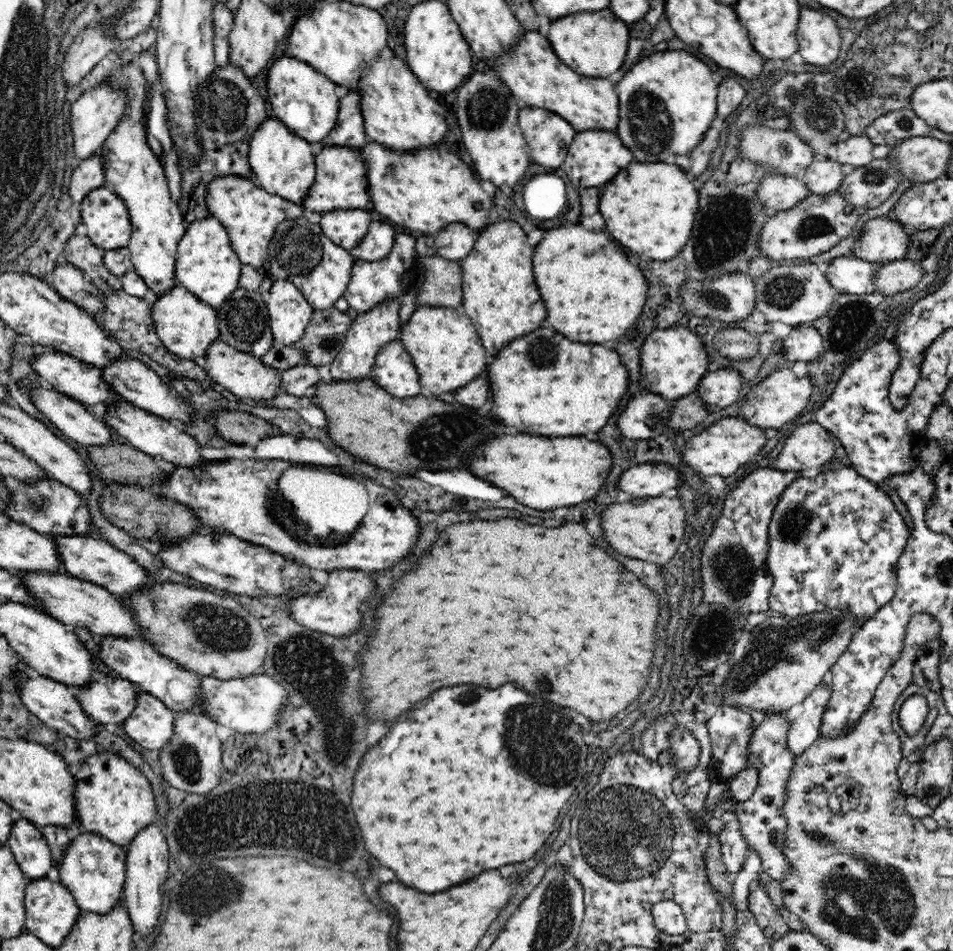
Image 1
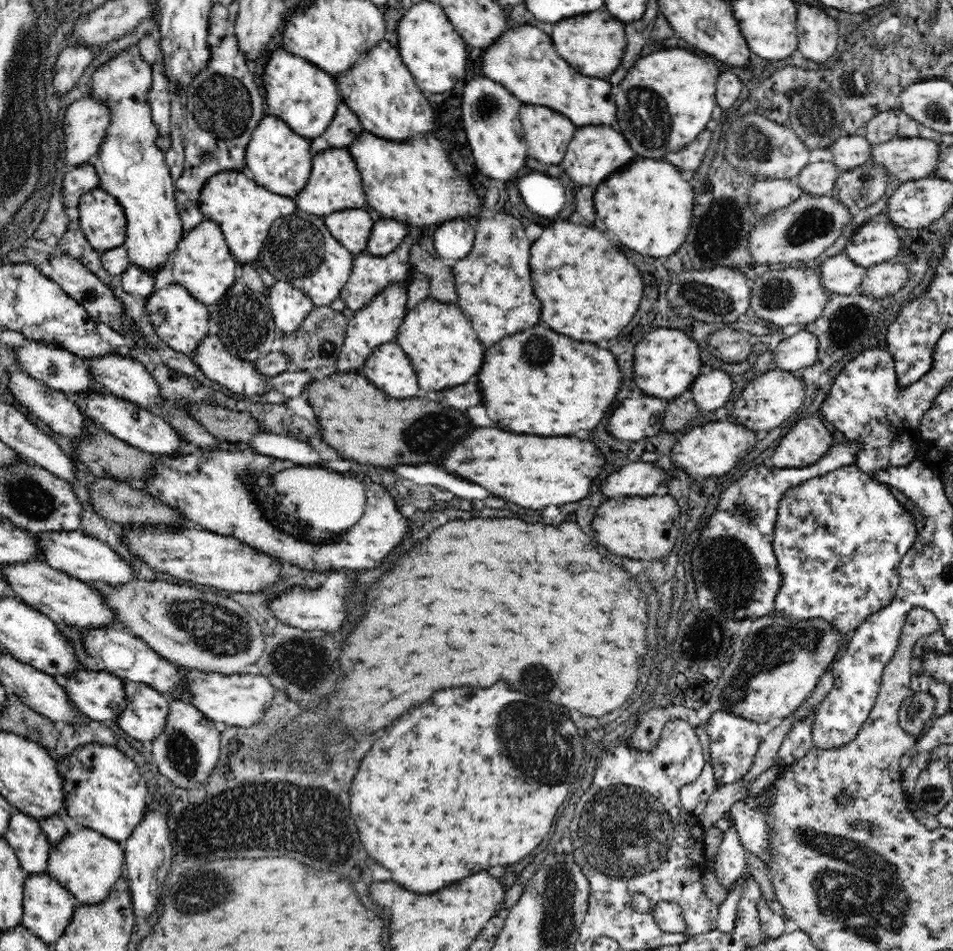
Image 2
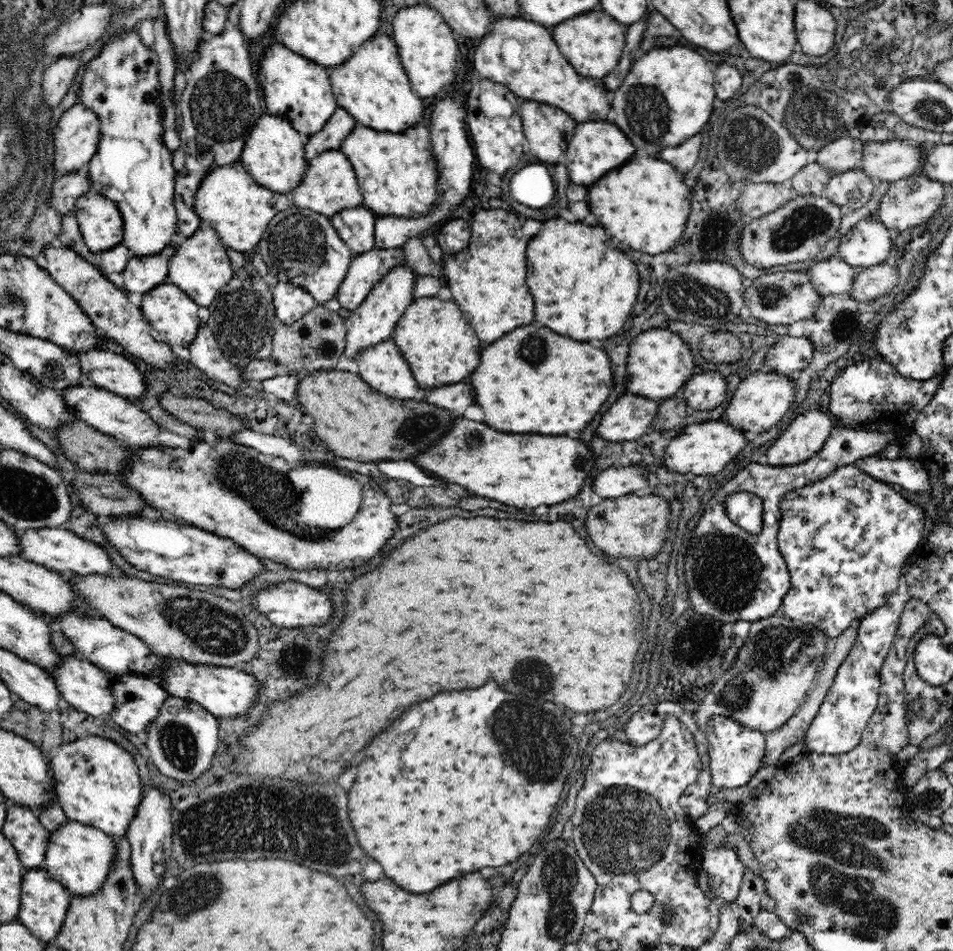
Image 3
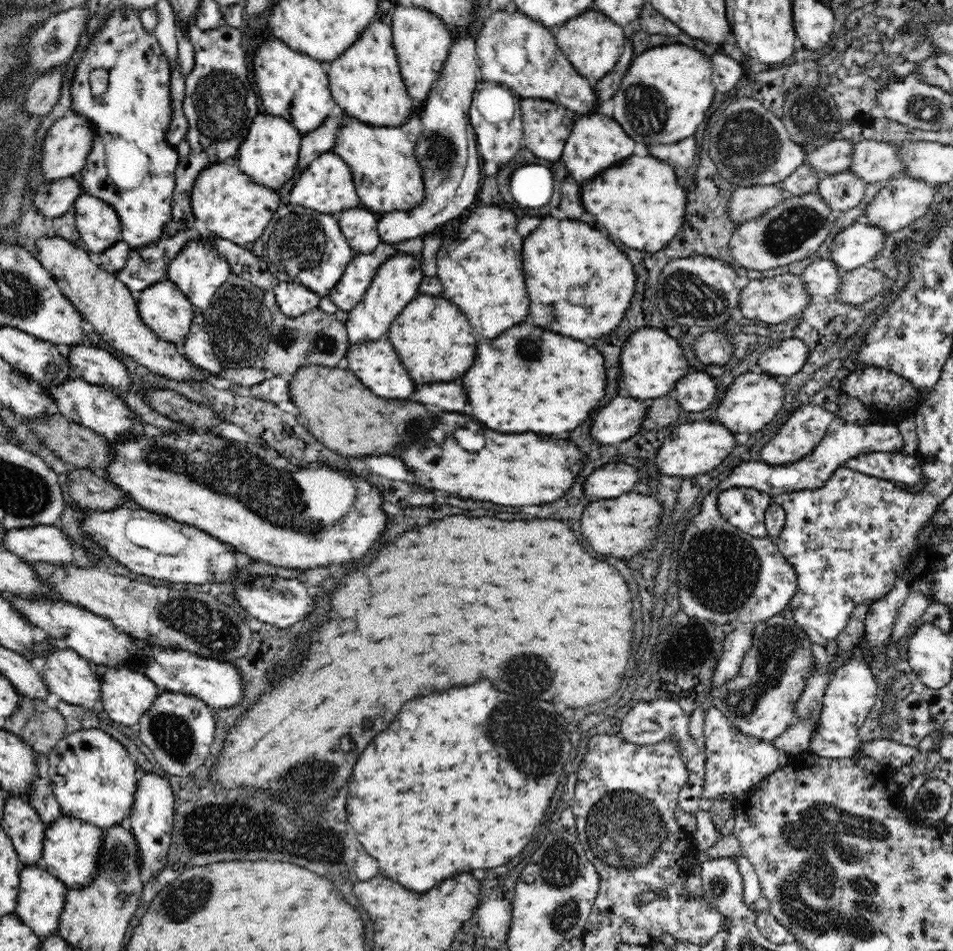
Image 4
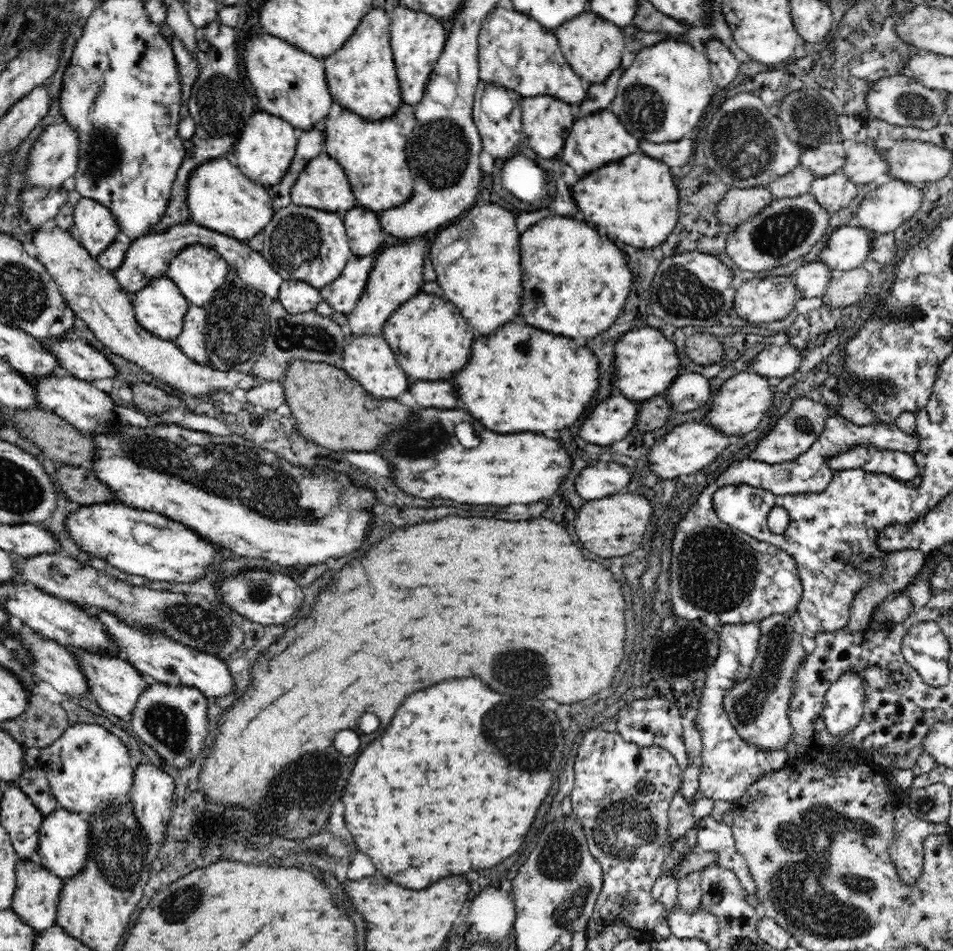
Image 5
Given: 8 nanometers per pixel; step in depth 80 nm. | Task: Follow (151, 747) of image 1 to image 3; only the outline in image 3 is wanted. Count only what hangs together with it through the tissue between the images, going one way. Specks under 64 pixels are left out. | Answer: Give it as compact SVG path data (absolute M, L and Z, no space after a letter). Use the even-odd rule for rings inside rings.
M125 673L113 676L109 692L113 698L112 720L134 735L147 730L170 695L150 677Z

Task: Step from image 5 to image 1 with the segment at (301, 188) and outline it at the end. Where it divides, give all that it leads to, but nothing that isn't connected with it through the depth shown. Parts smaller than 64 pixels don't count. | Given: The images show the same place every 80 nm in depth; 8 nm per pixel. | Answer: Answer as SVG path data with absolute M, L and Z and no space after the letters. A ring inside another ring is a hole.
M325 146L314 158L316 182L311 183L310 190L303 198L302 208L312 212L329 213L335 210L356 210L366 208L370 204L370 193L367 192L366 170L362 170L363 162L359 158L357 148L349 146Z

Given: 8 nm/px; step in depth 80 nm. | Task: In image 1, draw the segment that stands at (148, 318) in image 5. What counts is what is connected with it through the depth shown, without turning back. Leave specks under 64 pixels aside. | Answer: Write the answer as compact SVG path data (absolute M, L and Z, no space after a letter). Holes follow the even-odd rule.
M178 285L158 296L151 308L151 318L155 324L156 334L171 353L204 367L206 350L210 342L219 338L218 318L214 308L201 302L187 288Z

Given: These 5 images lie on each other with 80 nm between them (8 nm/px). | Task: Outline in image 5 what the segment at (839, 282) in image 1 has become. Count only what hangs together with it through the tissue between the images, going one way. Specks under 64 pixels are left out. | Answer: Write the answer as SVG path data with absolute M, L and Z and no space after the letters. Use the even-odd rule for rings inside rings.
M812 262L800 266L792 278L801 297L814 298L826 294L833 276L834 272L827 269L827 266L822 266L820 262Z

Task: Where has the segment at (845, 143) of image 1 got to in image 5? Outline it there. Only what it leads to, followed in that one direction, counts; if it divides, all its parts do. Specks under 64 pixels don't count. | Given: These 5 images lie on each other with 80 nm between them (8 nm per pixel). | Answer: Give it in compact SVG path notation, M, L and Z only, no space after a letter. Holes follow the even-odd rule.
M841 141L824 143L816 148L805 148L799 164L817 177L838 173L846 164L846 150Z

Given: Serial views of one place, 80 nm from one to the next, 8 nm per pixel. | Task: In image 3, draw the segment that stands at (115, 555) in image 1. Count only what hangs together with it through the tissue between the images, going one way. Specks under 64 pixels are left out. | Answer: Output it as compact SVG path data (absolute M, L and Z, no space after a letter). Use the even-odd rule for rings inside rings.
M64 527L26 529L16 533L15 538L17 538L17 546L19 546L19 552L23 558L44 565L52 571L74 571L78 575L100 572L112 576L125 576L123 572L117 569L116 564L108 552L104 551L104 548L92 541L80 538L76 533Z

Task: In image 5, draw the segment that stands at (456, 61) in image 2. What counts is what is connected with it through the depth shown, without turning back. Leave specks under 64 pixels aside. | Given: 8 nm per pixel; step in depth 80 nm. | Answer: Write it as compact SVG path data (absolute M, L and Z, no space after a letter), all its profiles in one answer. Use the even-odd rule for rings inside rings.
M391 5L389 13L391 49L398 75L399 96L403 103L416 106L422 100L427 80L446 43L445 25L435 16L412 10L406 5Z

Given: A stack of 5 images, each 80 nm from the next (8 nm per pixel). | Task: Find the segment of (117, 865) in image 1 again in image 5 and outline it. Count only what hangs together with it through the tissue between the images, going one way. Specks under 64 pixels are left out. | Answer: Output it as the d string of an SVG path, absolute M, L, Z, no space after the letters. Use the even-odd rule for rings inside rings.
M58 806L56 810L43 817L42 826L39 827L37 854L42 861L40 866L63 880L70 878L87 860L89 835L90 824L87 817Z

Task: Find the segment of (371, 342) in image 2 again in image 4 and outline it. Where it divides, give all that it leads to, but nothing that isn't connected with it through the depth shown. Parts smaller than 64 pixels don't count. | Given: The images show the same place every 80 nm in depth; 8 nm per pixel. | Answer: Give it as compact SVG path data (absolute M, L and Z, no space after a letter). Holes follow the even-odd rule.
M396 252L383 262L366 294L363 294L363 300L350 310L345 322L351 346L386 338L391 322L394 322L394 318L398 317L407 304L419 294L418 286L423 276L422 263L410 255Z

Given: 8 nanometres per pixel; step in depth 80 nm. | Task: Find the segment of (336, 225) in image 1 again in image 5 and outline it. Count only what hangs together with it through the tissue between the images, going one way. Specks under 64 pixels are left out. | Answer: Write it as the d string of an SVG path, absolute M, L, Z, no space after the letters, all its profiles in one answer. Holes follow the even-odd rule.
M357 205L345 211L342 217L353 256L369 257L370 254L376 254L380 250L384 244L384 236L379 223L379 214Z

